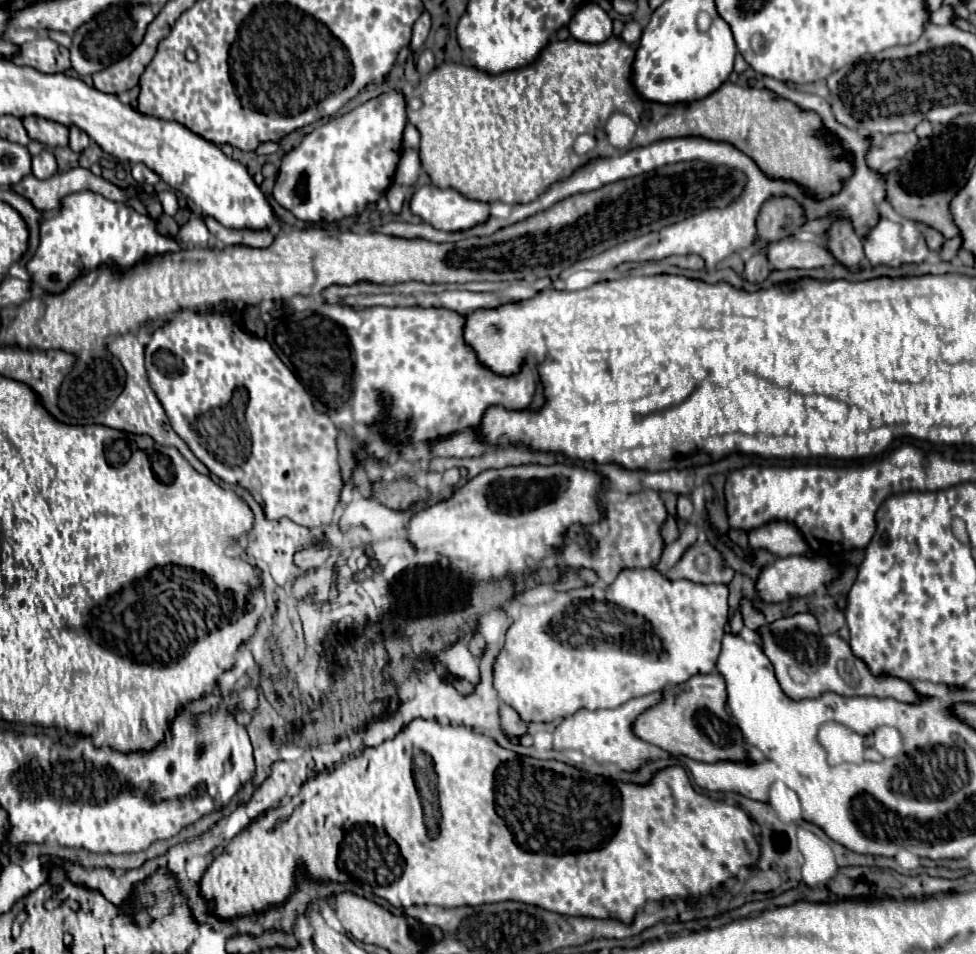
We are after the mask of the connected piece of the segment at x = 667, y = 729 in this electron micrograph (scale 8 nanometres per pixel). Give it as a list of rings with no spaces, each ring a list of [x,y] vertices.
[[[714,671],[708,675],[696,675],[692,681],[664,689],[660,703],[646,709],[632,723],[636,737],[666,749],[672,755],[686,755],[696,761],[748,761],[740,729],[726,715],[726,683],[724,677]]]

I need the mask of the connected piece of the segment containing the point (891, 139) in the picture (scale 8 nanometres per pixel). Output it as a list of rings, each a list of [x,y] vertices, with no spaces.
[[[894,133],[880,135],[870,141],[870,149],[866,153],[866,165],[882,175],[894,171],[896,163],[918,143],[918,135],[912,133]]]

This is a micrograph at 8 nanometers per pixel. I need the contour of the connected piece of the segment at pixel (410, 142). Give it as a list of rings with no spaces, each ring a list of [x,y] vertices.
[[[408,123],[406,129],[404,129],[402,147],[418,147],[418,145],[420,145],[420,135],[418,135],[416,127],[412,127],[412,123]]]

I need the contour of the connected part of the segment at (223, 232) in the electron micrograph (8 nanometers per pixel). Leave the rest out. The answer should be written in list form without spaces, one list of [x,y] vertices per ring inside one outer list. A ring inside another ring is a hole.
[[[200,213],[198,217],[206,223],[210,235],[214,235],[226,247],[230,247],[230,245],[270,247],[272,239],[274,239],[274,235],[268,229],[260,229],[260,231],[254,231],[254,229],[228,229],[228,227],[224,227],[220,223],[212,223],[212,217],[208,217],[208,215],[202,215]]]

